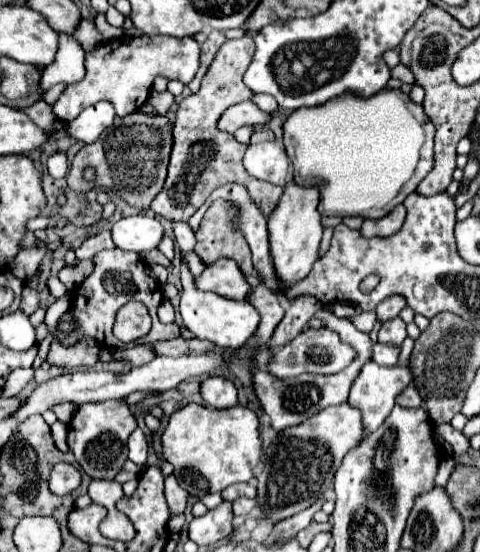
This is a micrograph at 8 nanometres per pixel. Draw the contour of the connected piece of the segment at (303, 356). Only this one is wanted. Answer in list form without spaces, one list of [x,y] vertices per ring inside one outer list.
[[[327,327],[321,329],[307,329],[303,333],[299,333],[293,341],[285,343],[281,349],[277,349],[269,361],[267,371],[279,379],[287,379],[287,377],[297,377],[301,373],[321,373],[321,375],[331,375],[331,373],[339,373],[341,369],[345,369],[351,361],[355,359],[353,355],[353,347],[345,345],[339,335]]]

